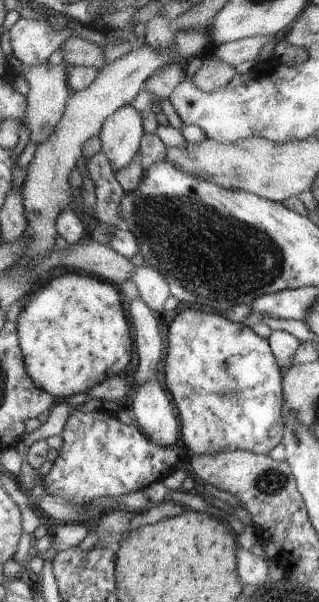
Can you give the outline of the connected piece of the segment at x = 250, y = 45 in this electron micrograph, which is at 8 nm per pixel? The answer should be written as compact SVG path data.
M255 36L252 38L241 38L237 41L224 43L220 46L212 48L210 54L214 58L218 58L220 62L228 64L228 66L237 66L248 60L255 60L258 52L262 50L262 46L268 40L278 39L280 36Z

